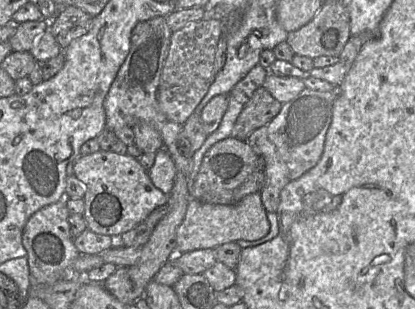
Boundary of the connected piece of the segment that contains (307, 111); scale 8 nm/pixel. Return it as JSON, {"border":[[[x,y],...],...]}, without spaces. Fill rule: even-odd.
{"border":[[[305,88],[293,100],[284,103],[280,112],[268,124],[256,129],[247,143],[265,160],[265,181],[261,199],[267,212],[276,212],[281,190],[291,181],[300,178],[319,161],[326,132],[332,120],[332,107],[337,97],[337,88],[318,91]]]}

